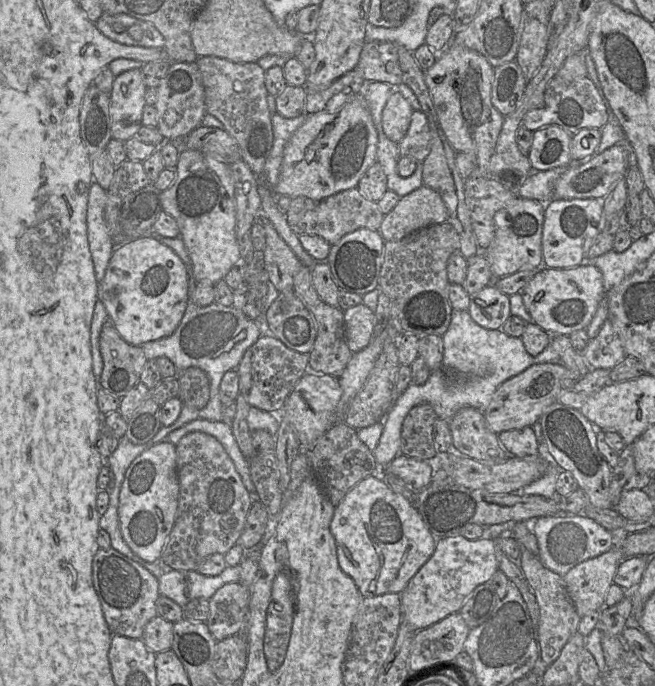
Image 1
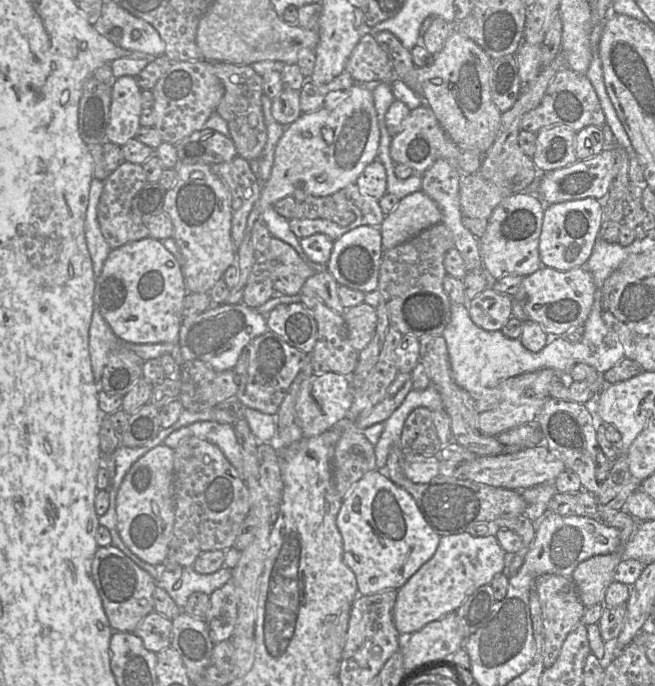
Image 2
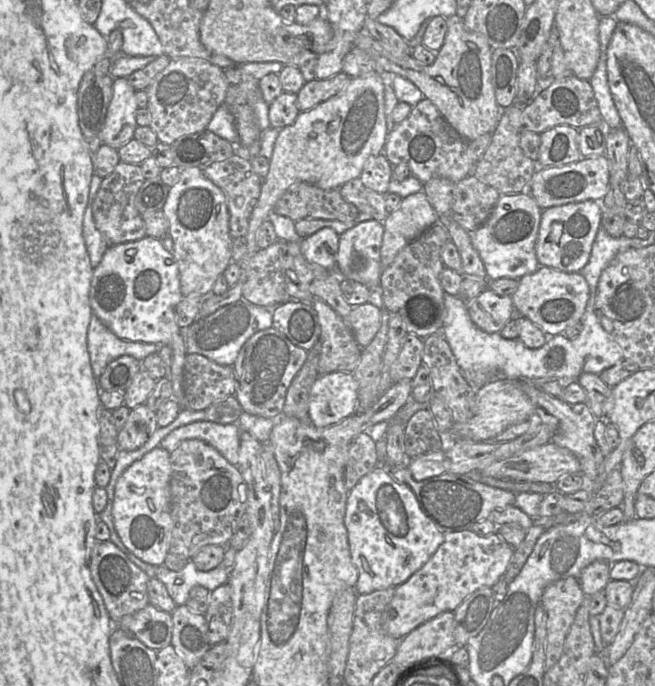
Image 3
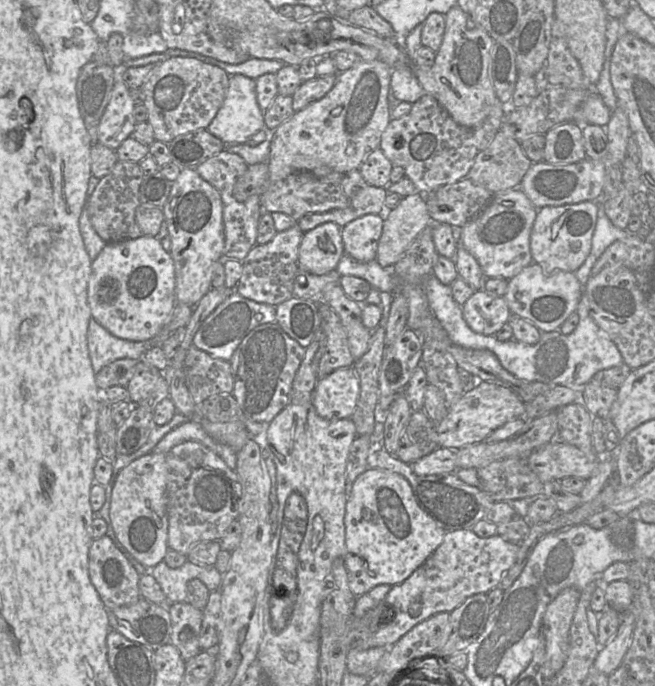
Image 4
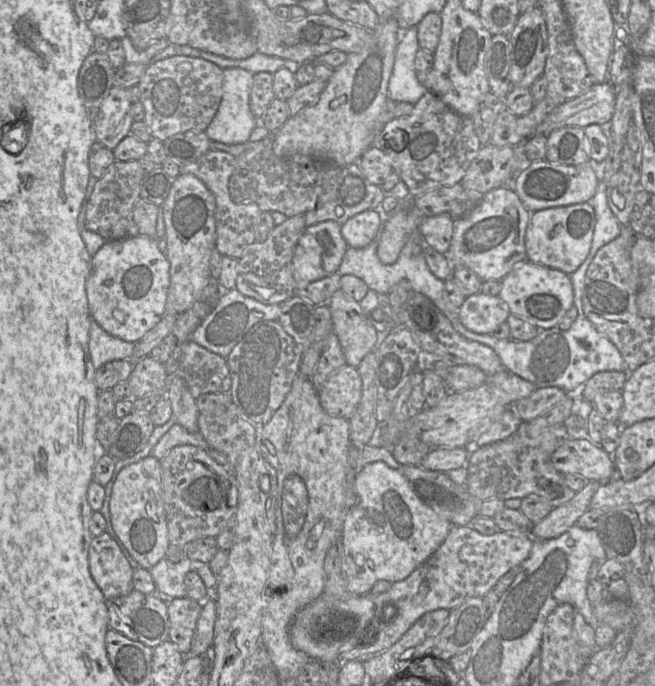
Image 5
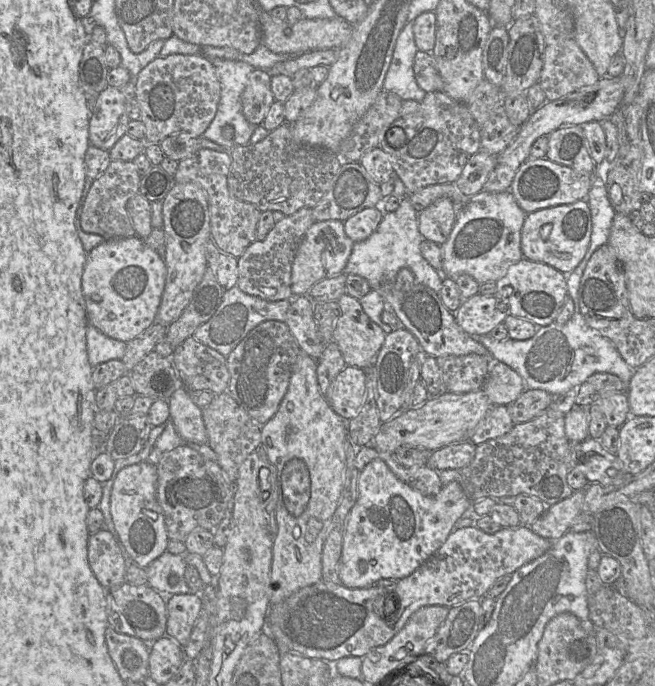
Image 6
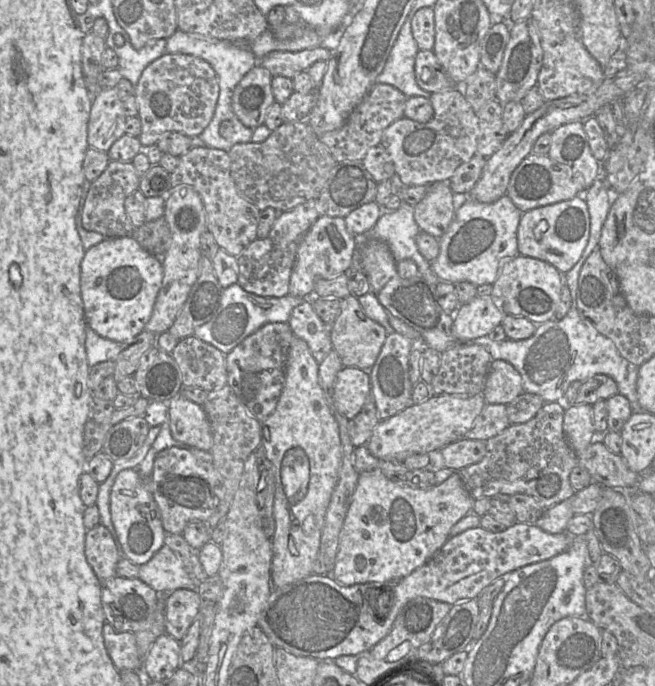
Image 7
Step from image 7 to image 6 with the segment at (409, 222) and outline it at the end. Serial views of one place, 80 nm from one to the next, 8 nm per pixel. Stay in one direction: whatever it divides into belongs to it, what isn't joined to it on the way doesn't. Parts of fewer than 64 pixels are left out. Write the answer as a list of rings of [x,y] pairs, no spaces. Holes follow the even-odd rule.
[[[405,196],[396,210],[383,216],[376,230],[367,239],[354,243],[343,273],[363,277],[371,289],[382,290],[383,287],[393,287],[398,271],[408,268],[414,274],[416,283],[439,293],[443,275],[422,256],[420,244],[423,239],[418,227],[418,212],[412,206],[409,196]]]

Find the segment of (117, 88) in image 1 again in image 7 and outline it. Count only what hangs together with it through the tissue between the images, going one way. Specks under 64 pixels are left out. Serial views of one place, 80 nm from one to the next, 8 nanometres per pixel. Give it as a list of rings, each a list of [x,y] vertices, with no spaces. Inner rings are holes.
[[[100,88],[93,94],[90,109],[88,146],[107,152],[125,134],[126,118],[123,101],[114,88]]]

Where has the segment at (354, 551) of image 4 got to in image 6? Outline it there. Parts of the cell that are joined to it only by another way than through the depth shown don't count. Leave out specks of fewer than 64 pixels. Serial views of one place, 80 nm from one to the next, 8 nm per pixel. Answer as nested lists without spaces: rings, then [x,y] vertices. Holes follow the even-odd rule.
[[[375,459],[369,462],[363,470],[360,471],[358,477],[358,497],[356,503],[352,507],[348,517],[346,518],[345,531],[342,544],[342,552],[339,568],[339,580],[348,588],[367,588],[376,584],[379,580],[401,580],[411,575],[425,561],[432,557],[437,550],[445,543],[450,533],[455,529],[456,522],[464,515],[471,512],[472,502],[465,494],[459,481],[452,481],[444,485],[441,491],[433,497],[423,496],[418,491],[412,489],[409,485],[399,480],[389,469],[387,464],[381,459]],[[360,562],[365,562],[365,569],[360,568]]]

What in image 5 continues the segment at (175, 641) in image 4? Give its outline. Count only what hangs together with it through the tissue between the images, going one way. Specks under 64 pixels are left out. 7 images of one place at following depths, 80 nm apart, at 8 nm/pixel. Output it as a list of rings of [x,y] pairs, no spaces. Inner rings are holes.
[[[186,596],[169,599],[167,603],[169,640],[177,645],[183,655],[189,656],[203,602],[197,602]]]

